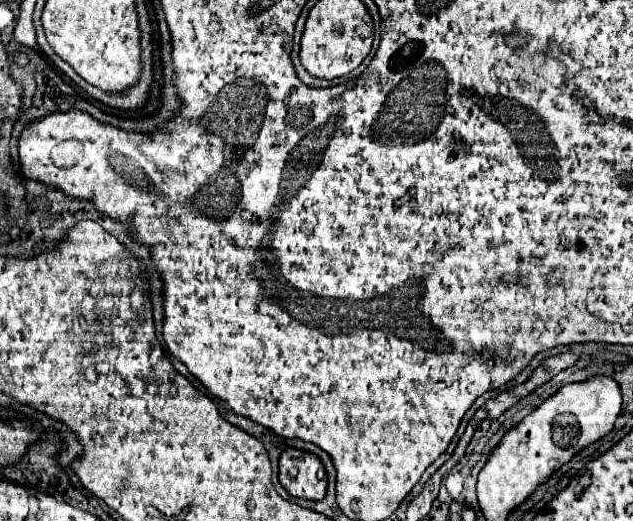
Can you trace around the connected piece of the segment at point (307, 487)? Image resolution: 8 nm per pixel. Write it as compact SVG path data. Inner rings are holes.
M287 448L281 454L279 480L283 488L295 498L323 500L327 490L327 470L319 456L297 448ZM291 468L297 468L295 478L289 476Z

